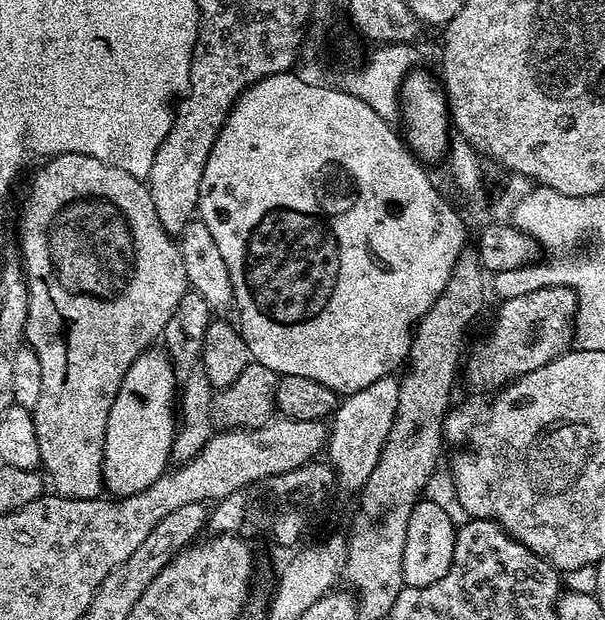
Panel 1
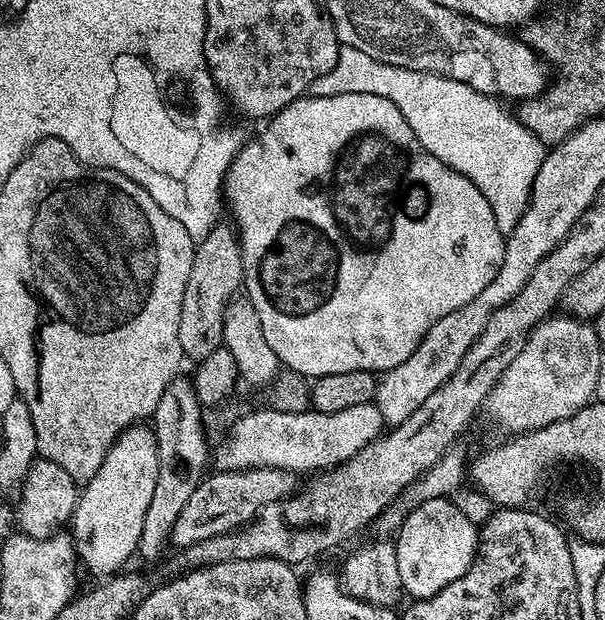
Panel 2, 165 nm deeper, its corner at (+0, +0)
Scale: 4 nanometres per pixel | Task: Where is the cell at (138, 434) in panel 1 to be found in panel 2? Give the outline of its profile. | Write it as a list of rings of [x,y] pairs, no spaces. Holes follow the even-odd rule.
[[[143,423],[134,424],[116,439],[114,446],[110,446],[106,458],[102,458],[102,466],[98,466],[98,474],[94,474],[94,478],[90,478],[79,489],[76,497],[76,509],[70,521],[70,535],[76,543],[76,554],[83,571],[85,568],[92,576],[109,578],[117,575],[125,567],[123,564],[136,556],[138,538],[142,538],[142,522],[146,518],[146,509],[150,507],[154,486],[158,486],[156,433]]]

